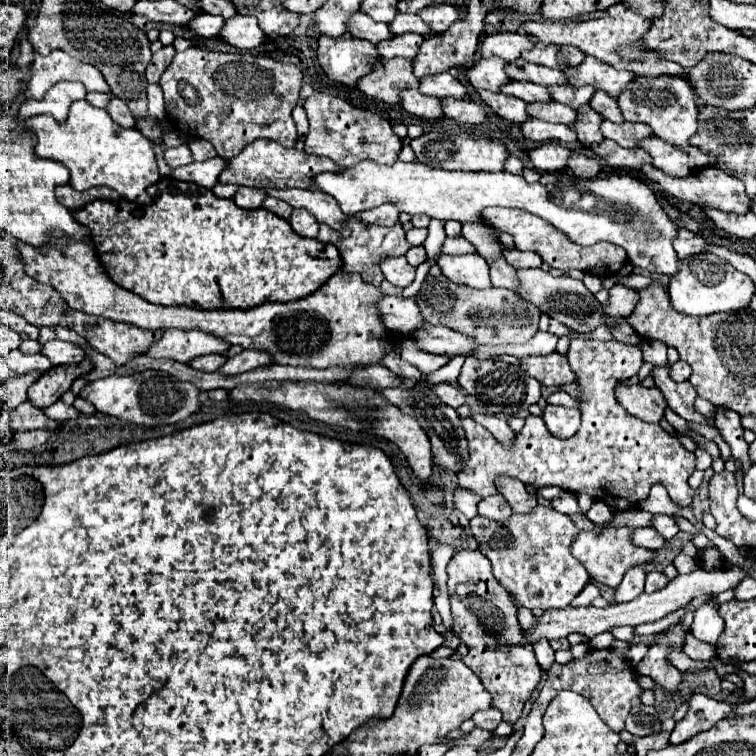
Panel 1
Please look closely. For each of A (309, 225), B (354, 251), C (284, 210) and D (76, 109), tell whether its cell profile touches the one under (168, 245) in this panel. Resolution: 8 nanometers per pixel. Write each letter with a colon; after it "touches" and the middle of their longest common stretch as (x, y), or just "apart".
A: touches (299, 234)
B: touches (336, 249)
C: touches (274, 214)
D: touches (138, 202)

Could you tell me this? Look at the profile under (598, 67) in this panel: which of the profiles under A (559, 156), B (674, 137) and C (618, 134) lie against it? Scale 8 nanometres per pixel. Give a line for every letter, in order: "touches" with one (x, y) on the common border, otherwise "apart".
A: apart
B: touches (624, 87)
C: apart

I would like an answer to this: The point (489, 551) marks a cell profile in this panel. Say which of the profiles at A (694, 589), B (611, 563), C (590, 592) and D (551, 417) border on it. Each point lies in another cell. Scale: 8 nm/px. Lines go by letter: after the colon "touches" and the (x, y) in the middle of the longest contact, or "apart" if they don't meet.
A: touches (557, 609)
B: touches (578, 560)
C: touches (578, 593)
D: apart

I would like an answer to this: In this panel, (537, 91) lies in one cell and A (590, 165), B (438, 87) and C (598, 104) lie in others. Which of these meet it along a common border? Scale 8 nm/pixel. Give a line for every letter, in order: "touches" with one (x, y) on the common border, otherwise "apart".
A: apart
B: apart
C: apart

